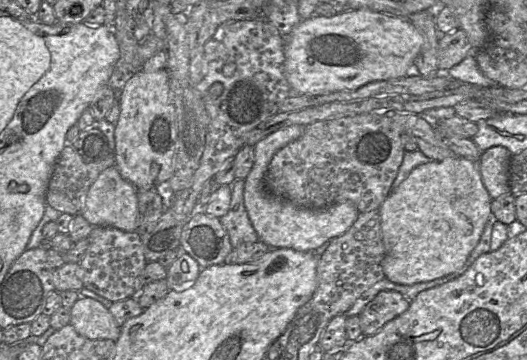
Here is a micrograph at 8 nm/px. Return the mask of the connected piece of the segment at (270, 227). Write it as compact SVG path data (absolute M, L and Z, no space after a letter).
M291 125L281 128L266 136L254 146L255 160L245 179L244 203L259 240L271 249L290 248L300 252L314 252L330 240L347 232L360 213L351 202L342 202L323 209L300 207L273 196L266 189L265 175L272 157L282 147L300 138L305 127Z

